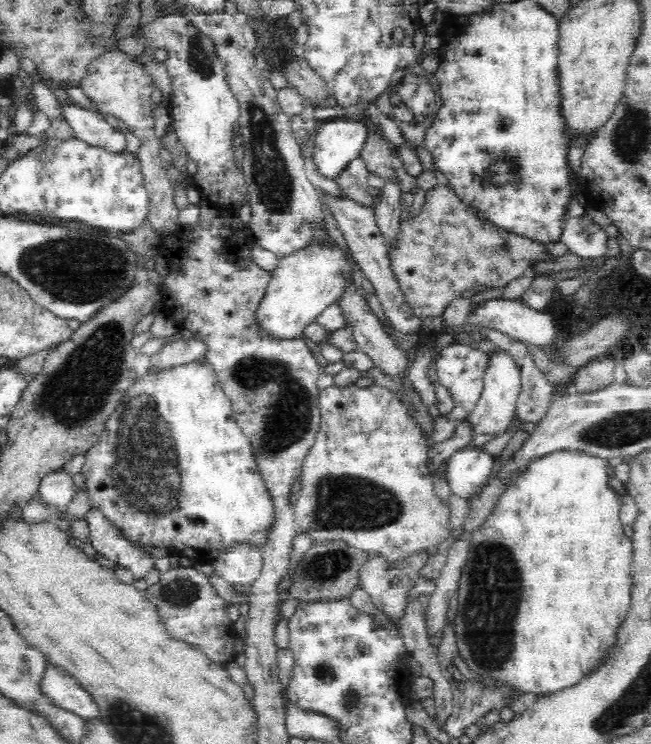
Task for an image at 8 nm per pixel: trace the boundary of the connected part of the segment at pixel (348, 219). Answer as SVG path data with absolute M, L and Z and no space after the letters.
M328 194L322 201L324 209L328 208L333 213L337 226L346 239L355 262L360 266L365 278L370 280L374 286L377 298L384 309L387 322L396 331L404 334L416 333L420 329L420 319L412 315L410 307L404 301L404 295L400 291L398 281L396 281L394 273L390 270L388 255L386 255L386 245L382 243L382 232L377 225L374 209L358 204L355 200L346 197L334 199Z

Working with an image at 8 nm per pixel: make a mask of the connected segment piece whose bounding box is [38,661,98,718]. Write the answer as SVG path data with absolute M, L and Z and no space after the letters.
M50 661L44 662L44 672L38 685L53 708L77 714L80 718L98 717L98 707L90 693L82 689L72 675Z

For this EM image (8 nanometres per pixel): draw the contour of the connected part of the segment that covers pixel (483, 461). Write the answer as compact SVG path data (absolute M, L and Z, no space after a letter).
M477 448L456 451L444 463L451 493L470 499L487 484L495 456Z

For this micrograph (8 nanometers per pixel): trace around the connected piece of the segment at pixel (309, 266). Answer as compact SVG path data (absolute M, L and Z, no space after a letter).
M318 245L305 248L280 260L277 267L271 272L272 278L267 284L266 293L254 310L254 321L258 323L258 329L266 336L280 340L304 338L304 328L308 324L312 324L324 312L325 308L338 300L338 296L343 290L343 284L340 281L342 280L340 277L342 269L340 268L347 265L349 267L349 261L344 257L341 249L334 253L334 251L318 247Z

